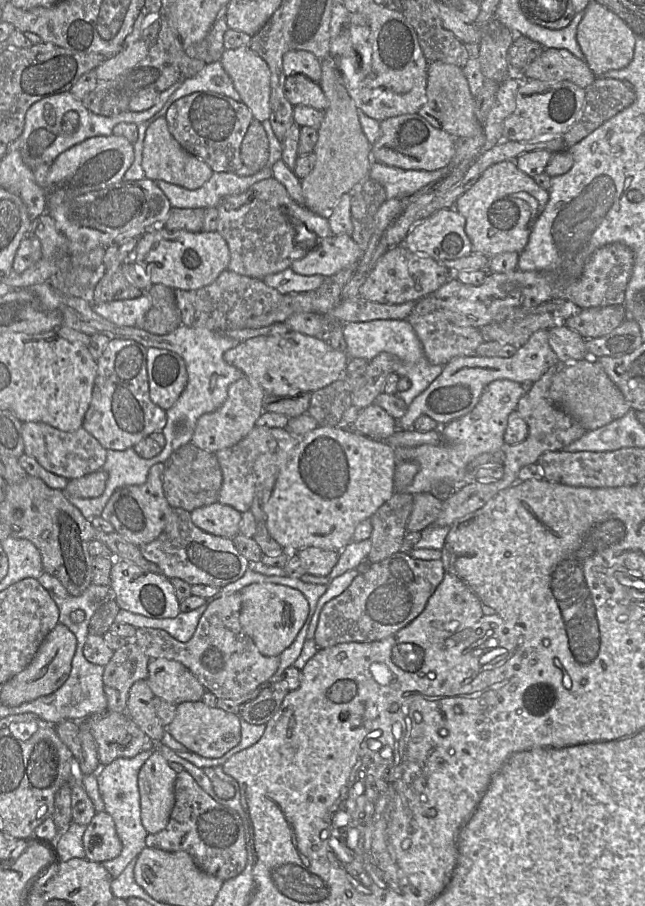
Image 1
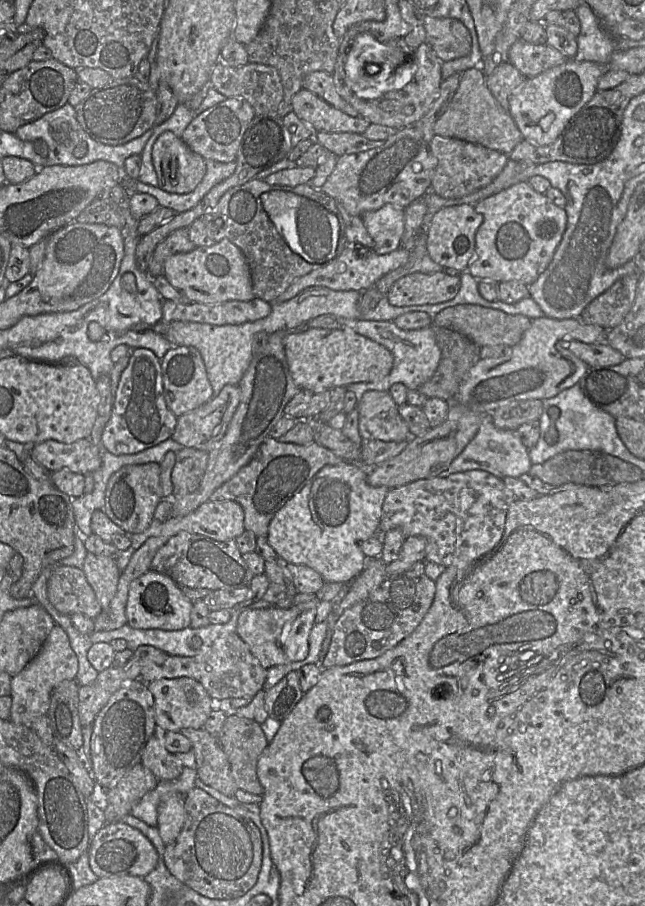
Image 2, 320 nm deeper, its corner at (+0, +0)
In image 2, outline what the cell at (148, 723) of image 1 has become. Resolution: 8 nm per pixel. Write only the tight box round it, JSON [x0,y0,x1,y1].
[142,731,184,781]

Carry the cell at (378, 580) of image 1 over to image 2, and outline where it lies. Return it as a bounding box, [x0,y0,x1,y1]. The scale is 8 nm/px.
[319,570,435,669]

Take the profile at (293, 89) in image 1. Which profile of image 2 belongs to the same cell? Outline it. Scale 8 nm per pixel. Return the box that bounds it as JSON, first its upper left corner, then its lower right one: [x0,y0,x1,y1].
[292,88,370,134]

